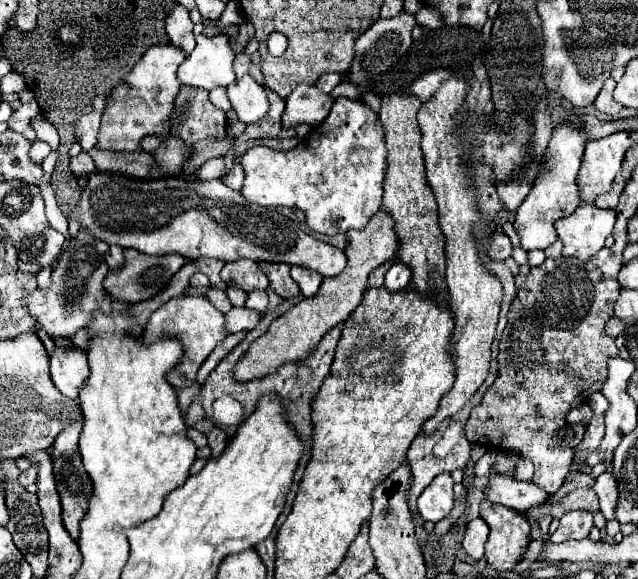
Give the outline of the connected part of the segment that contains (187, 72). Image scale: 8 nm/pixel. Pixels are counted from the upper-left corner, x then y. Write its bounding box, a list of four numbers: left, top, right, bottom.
[178,23,236,89]

